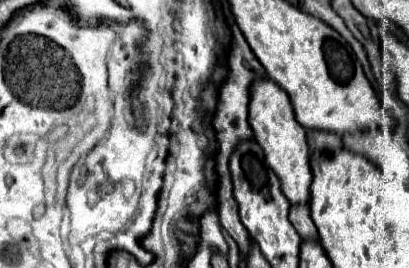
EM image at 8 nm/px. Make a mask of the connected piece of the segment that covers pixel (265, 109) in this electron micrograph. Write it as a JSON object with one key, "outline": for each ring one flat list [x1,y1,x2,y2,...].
{"outline":[[257,80,251,86,251,104,249,104,249,124,255,132,257,144,263,148,265,160,271,166,271,170,281,180,281,190,285,198,291,202,291,206,307,204,309,202,309,188,311,188,311,166,309,166,309,146,305,138,303,126,295,122,291,102,287,94,275,86,275,82,269,80]]}

